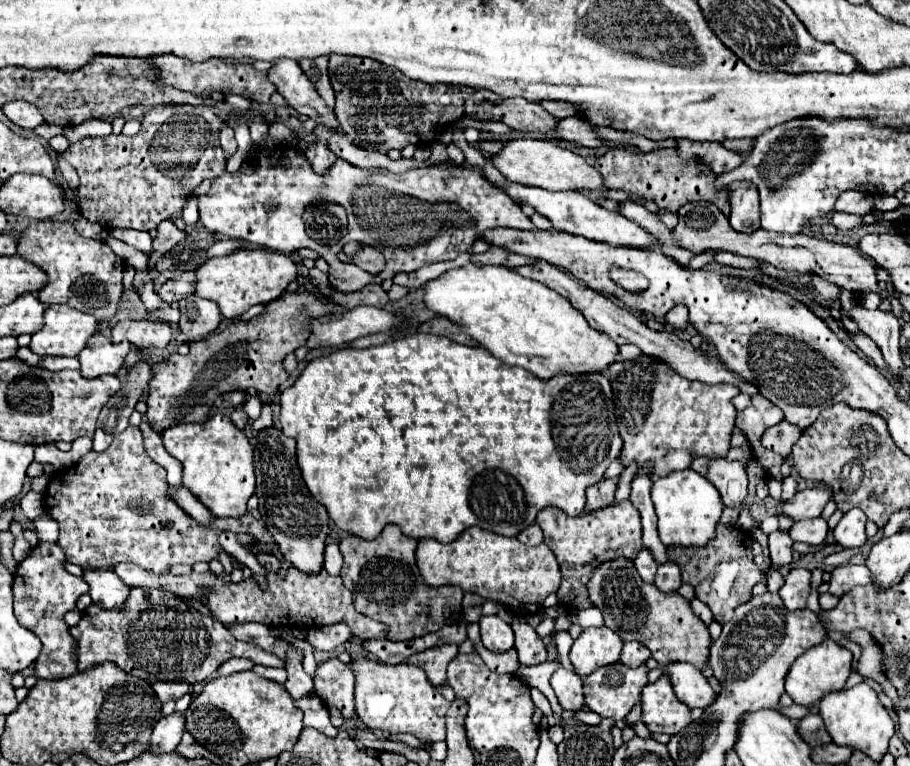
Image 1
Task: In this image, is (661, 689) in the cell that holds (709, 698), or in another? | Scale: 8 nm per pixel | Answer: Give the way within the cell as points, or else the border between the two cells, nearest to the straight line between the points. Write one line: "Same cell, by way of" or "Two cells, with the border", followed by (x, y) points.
Two cells, with the border (664, 672), (669, 676), (677, 699), (687, 705), (690, 710)

